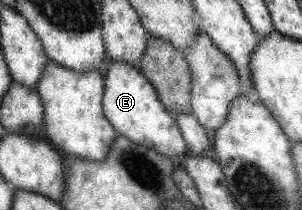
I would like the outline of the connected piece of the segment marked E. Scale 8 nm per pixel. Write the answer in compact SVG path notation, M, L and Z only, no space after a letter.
M111 61L103 78L105 91L102 112L106 120L118 130L119 136L147 149L153 148L153 151L177 162L173 155L183 155L185 149L185 143L181 139L182 132L177 127L177 122L167 113L158 95L155 95L156 89L146 80L146 76L131 64Z

